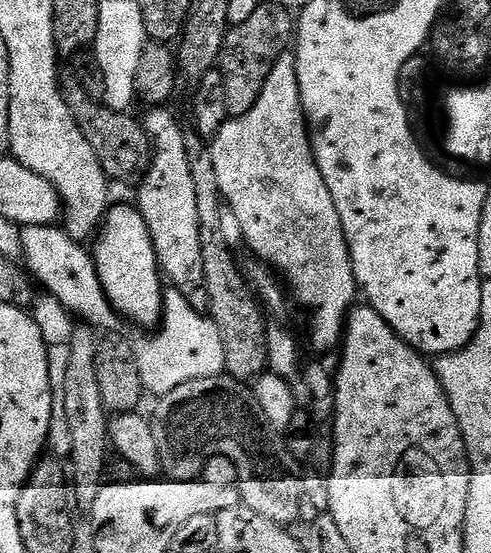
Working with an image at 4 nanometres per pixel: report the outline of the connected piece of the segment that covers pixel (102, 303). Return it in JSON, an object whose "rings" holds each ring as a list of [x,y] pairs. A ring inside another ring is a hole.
{"rings":[[[33,225],[20,230],[19,245],[26,270],[34,277],[38,286],[45,289],[46,294],[57,297],[57,301],[61,301],[61,305],[65,305],[72,316],[84,315],[88,319],[84,320],[92,328],[114,328],[111,326],[117,320],[117,312],[107,300],[105,289],[97,277],[92,252],[88,248],[86,251],[83,248],[86,246],[80,240],[69,237],[59,225]]]}

